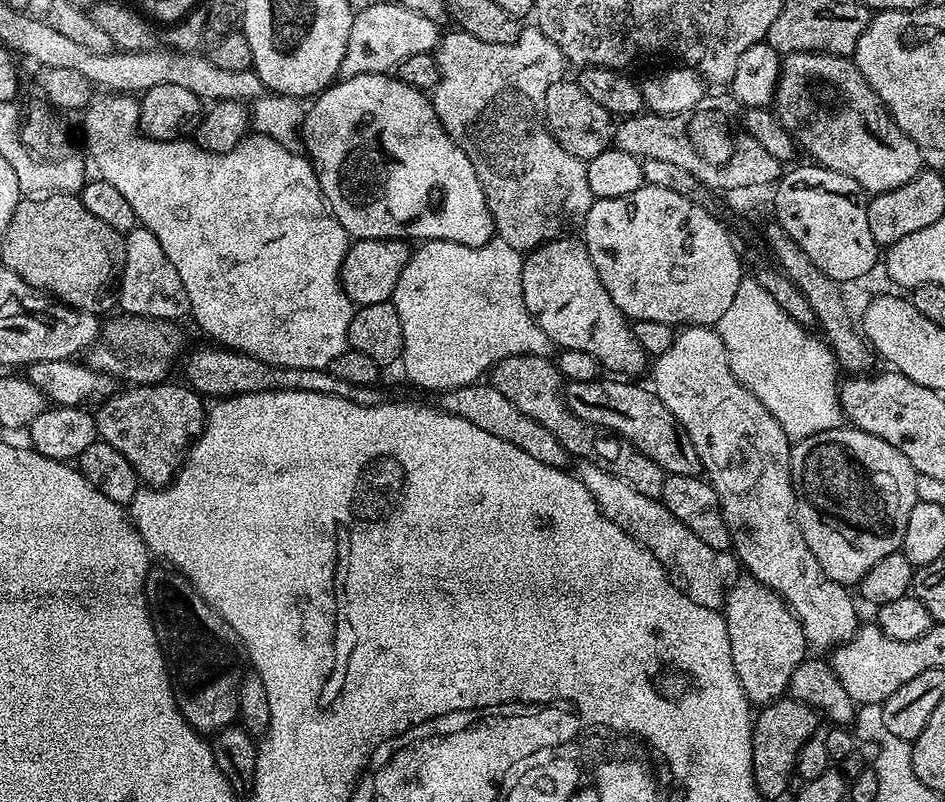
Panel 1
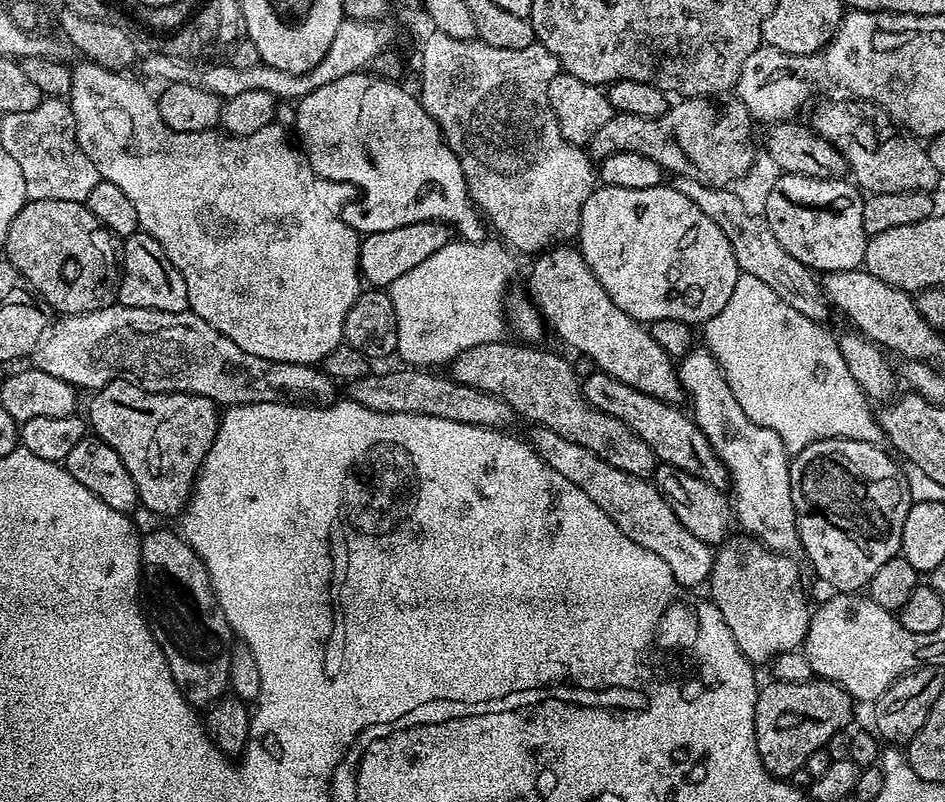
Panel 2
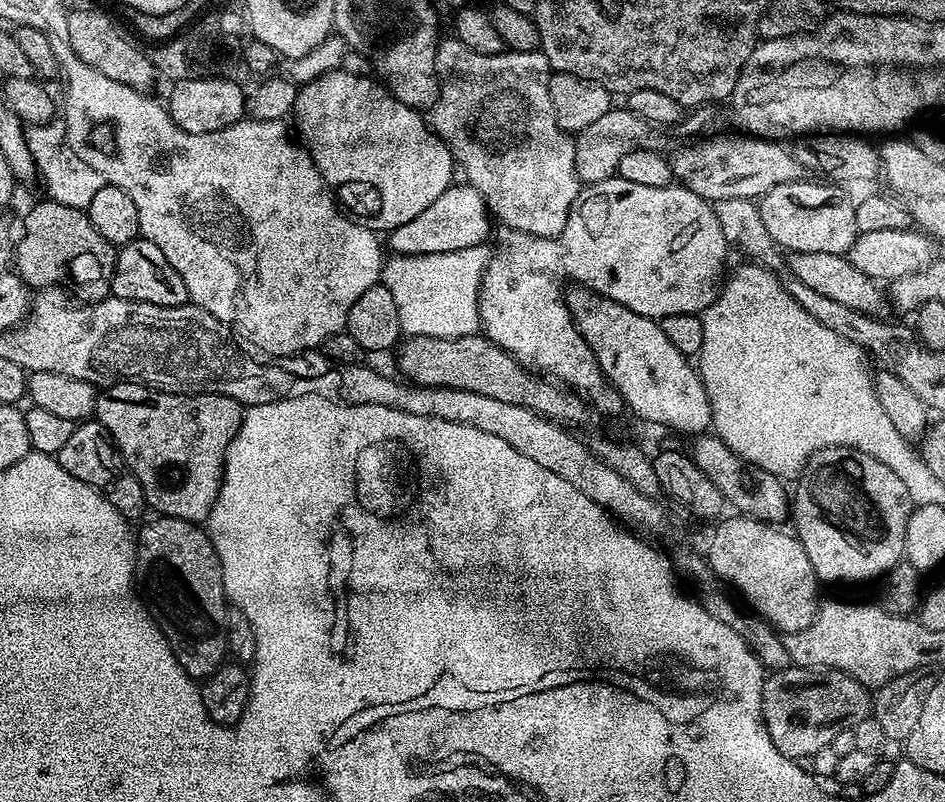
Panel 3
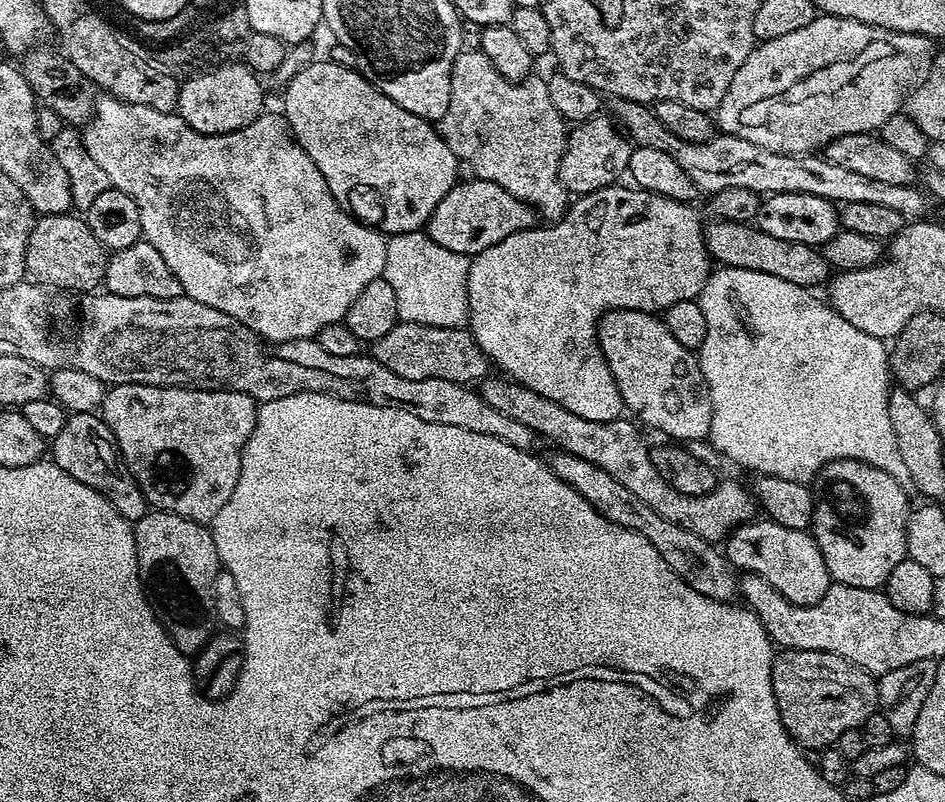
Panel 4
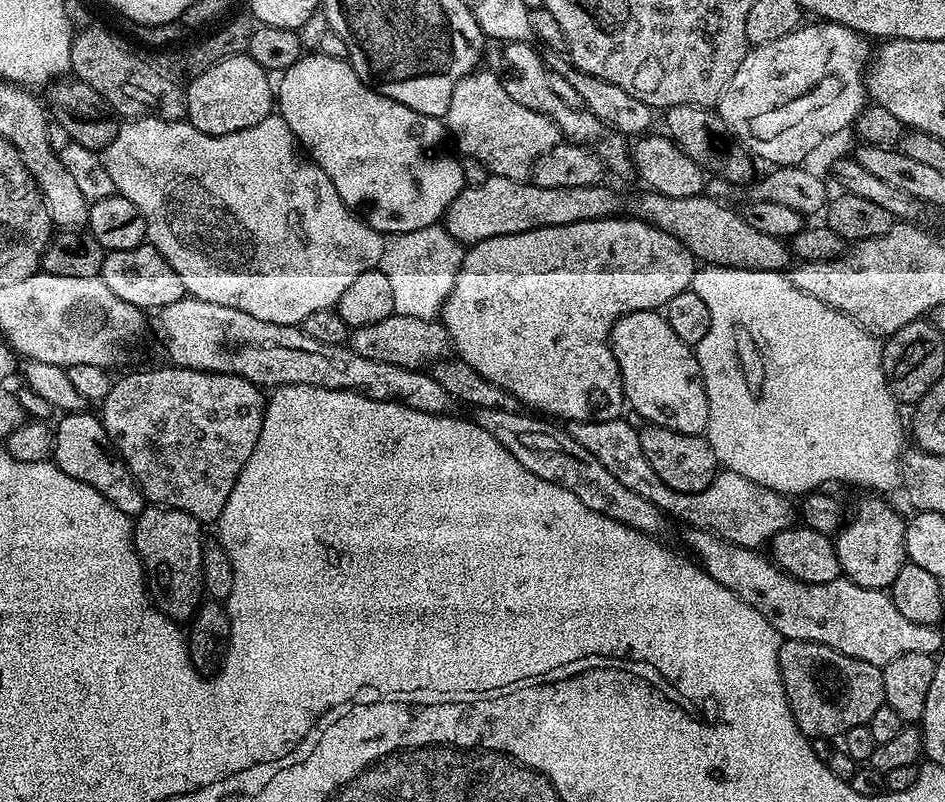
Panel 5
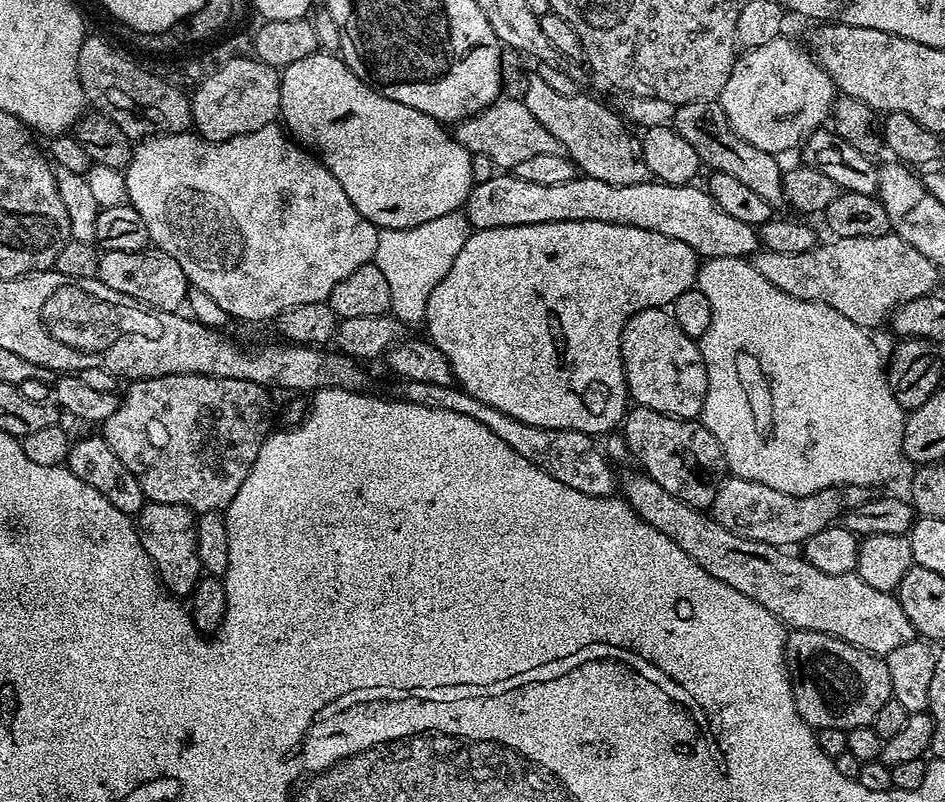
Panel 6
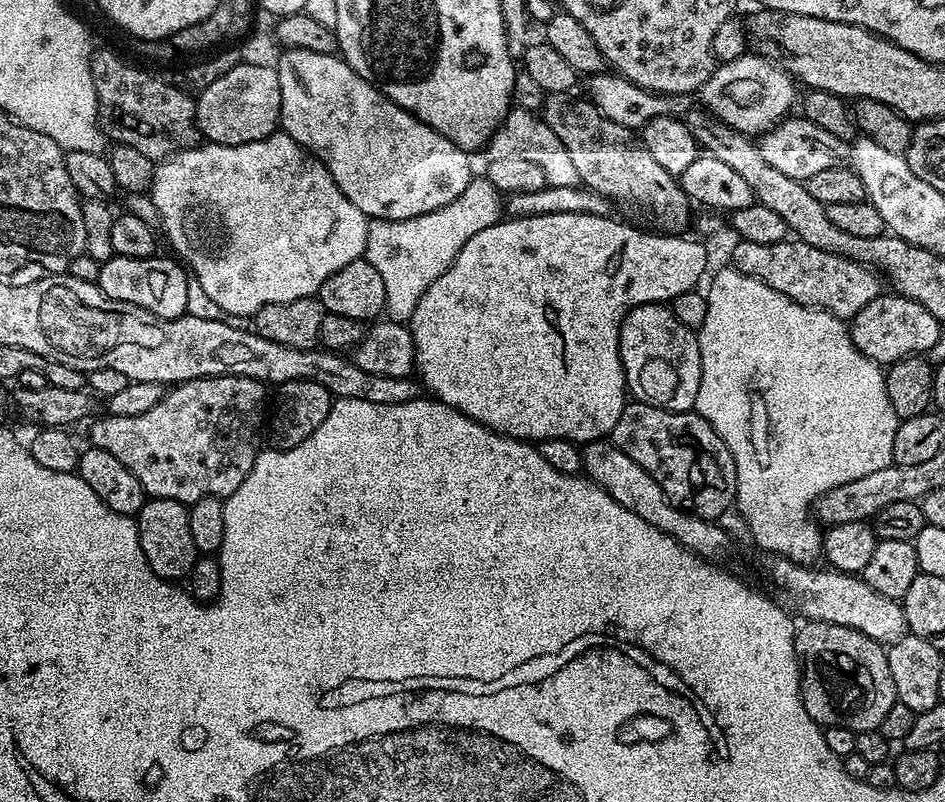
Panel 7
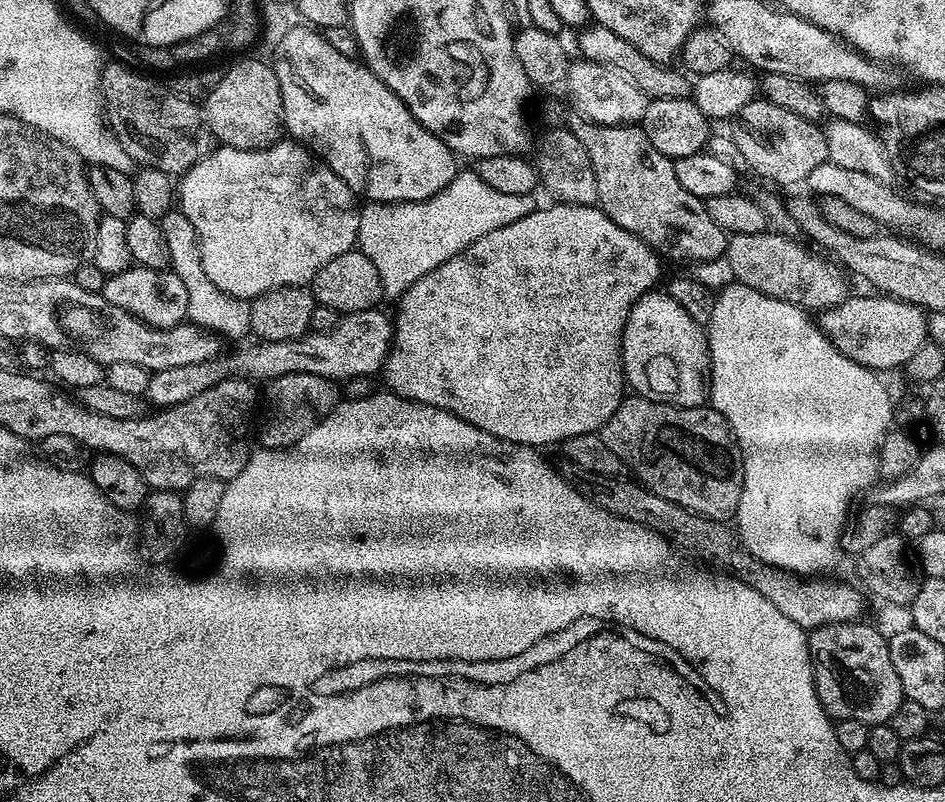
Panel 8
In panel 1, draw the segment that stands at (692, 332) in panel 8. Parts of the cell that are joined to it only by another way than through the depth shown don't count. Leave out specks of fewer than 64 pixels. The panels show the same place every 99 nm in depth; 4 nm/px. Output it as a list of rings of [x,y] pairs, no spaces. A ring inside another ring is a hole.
[[[565,234],[560,237],[559,240],[547,240],[544,244],[538,248],[533,248],[531,252],[524,256],[524,265],[522,266],[522,298],[526,302],[526,310],[530,310],[530,314],[534,318],[534,322],[538,322],[538,326],[542,326],[542,330],[546,330],[548,339],[552,341],[553,345],[557,349],[563,350],[582,350],[583,353],[587,353],[593,356],[599,367],[606,370],[609,368],[609,373],[615,374],[620,378],[636,378],[640,372],[640,367],[646,363],[646,357],[642,346],[638,346],[638,338],[634,338],[632,333],[632,324],[626,319],[624,312],[618,310],[618,306],[614,306],[614,302],[610,298],[610,294],[606,290],[606,286],[602,286],[602,278],[598,278],[598,270],[594,266],[594,262],[590,258],[590,254],[586,250],[583,239],[576,238],[571,240],[571,235]]]

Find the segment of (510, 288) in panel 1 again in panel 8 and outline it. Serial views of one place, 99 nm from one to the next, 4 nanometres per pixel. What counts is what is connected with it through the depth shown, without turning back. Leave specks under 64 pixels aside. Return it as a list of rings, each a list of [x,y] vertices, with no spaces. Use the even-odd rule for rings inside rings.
[[[474,170],[457,171],[454,179],[438,194],[425,200],[406,202],[405,204],[365,203],[360,208],[358,250],[374,262],[378,278],[382,278],[382,290],[392,302],[399,301],[418,278],[438,270],[442,262],[465,252],[471,244],[478,242],[482,234],[510,226],[518,218],[535,212],[538,201],[535,195],[502,194],[494,186],[482,182]]]

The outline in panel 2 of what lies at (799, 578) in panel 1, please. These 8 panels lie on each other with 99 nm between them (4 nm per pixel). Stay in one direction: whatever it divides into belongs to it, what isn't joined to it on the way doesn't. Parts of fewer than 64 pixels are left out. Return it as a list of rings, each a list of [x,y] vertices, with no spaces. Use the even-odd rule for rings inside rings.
[[[693,347],[692,351],[679,361],[678,371],[681,389],[686,393],[686,400],[692,403],[690,415],[702,430],[702,434],[706,434],[714,454],[718,454],[718,458],[724,464],[724,469],[728,471],[732,511],[739,531],[751,536],[771,552],[799,553],[801,551],[800,535],[796,529],[796,511],[790,490],[790,453],[782,442],[782,438],[778,438],[774,430],[766,426],[758,426],[758,422],[746,418],[746,410],[738,406],[738,398],[734,398],[734,390],[730,390],[723,372],[720,371],[720,364],[710,355],[707,348]]]

